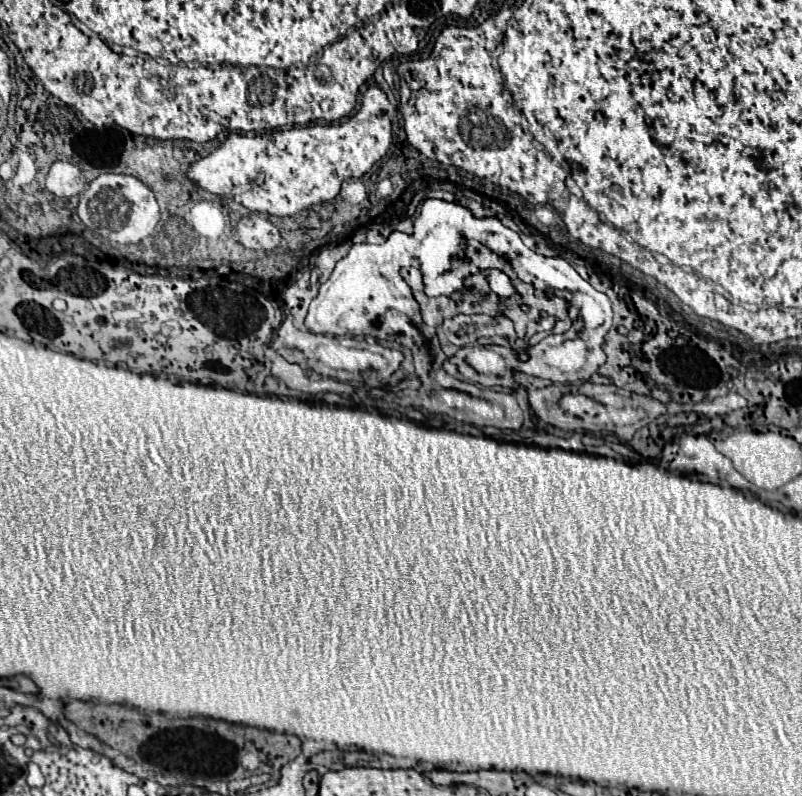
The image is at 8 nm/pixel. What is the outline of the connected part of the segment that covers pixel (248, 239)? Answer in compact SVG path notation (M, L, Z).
M251 213L249 217L243 217L237 223L237 235L241 245L253 251L271 251L281 241L279 229L259 213Z

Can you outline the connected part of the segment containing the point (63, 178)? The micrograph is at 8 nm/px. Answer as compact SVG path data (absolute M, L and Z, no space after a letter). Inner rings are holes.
M55 161L47 173L47 191L55 197L73 197L85 189L87 181L81 169L67 161Z

